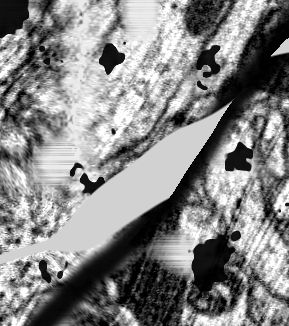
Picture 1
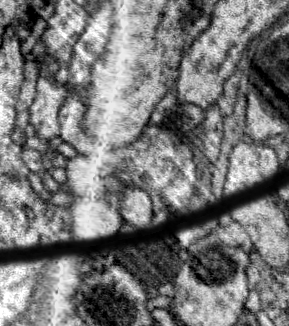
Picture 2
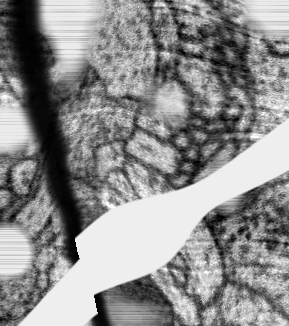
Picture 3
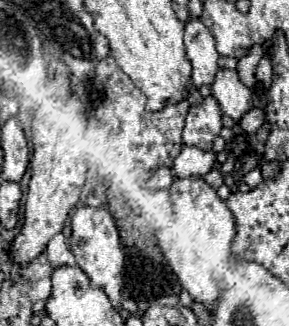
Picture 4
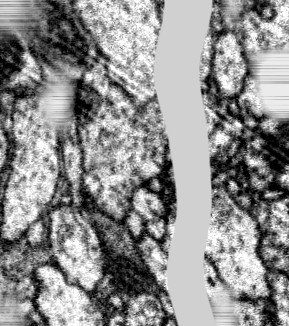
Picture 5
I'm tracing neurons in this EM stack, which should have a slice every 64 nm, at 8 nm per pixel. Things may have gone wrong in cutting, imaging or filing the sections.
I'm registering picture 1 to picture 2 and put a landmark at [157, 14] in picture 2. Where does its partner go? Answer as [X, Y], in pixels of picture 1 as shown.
[170, 8]

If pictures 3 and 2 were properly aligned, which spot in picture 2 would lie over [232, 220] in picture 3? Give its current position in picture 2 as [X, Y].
[46, 212]

